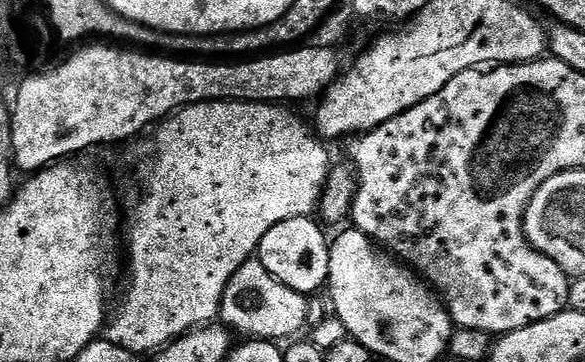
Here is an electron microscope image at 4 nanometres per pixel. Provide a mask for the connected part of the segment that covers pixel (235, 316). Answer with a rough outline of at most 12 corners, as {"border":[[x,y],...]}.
{"border":[[261,260],[236,270],[220,320],[242,338],[289,341],[310,316],[305,295]]}

